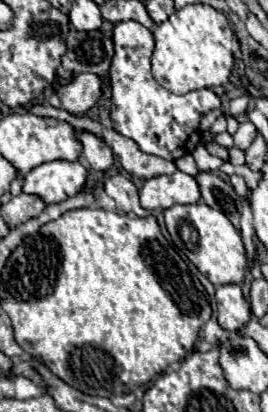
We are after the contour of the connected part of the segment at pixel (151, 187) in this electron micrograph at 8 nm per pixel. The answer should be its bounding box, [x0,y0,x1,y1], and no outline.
[141,170,201,210]

